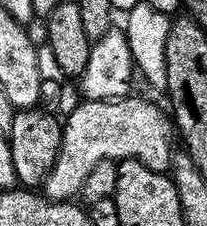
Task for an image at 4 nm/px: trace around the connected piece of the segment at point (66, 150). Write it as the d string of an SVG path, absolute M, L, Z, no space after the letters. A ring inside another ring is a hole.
M128 96L113 102L80 101L73 113L62 123L63 143L57 160L47 174L41 190L52 202L74 199L83 189L89 172L97 164L108 160L135 158L141 164L160 172L166 171L173 162L173 126L168 115L163 114L151 102Z

